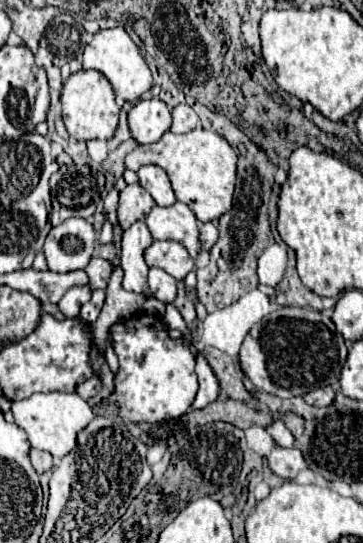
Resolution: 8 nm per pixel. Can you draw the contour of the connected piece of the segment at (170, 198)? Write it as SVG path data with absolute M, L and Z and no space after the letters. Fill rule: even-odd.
M144 165L138 169L138 177L140 177L140 185L152 195L152 199L158 205L172 205L176 201L174 191L170 187L168 175L158 167L158 165Z

